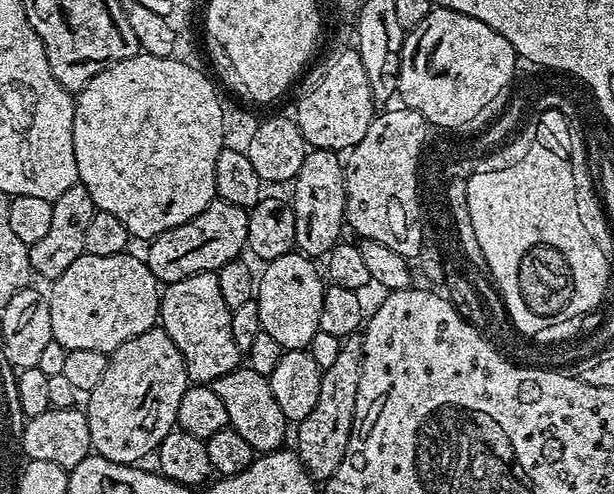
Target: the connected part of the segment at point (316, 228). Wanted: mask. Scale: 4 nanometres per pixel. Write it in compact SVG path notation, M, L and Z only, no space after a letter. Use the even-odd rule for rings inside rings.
M311 149L301 169L297 171L293 187L295 197L290 198L295 212L295 249L312 258L326 258L327 252L340 244L339 237L345 233L347 212L345 211L345 179L343 178L344 162L338 152L330 149Z

